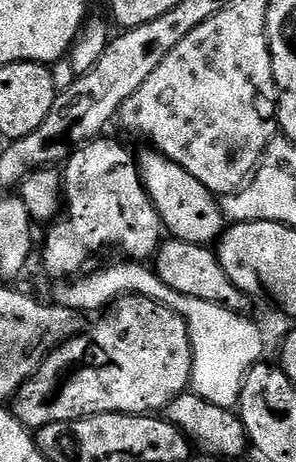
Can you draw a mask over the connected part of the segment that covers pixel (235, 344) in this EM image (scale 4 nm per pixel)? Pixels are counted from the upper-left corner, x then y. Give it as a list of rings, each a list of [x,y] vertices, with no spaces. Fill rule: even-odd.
[[[124,264],[128,266],[108,266],[105,270],[85,273],[71,284],[60,284],[56,290],[55,305],[71,310],[104,312],[119,298],[149,298],[169,306],[176,314],[184,318],[188,326],[188,335],[192,341],[192,381],[191,389],[202,400],[227,410],[233,409],[240,401],[242,384],[253,366],[261,361],[264,354],[264,334],[244,314],[236,314],[218,304],[206,300],[187,298],[174,288],[162,284],[155,269],[144,264]]]

